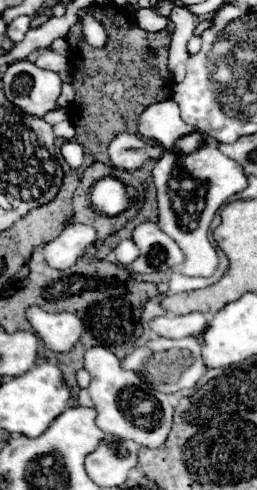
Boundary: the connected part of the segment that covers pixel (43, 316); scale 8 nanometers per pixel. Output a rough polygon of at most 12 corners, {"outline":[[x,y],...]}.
{"outline":[[38,306],[26,318],[52,352],[68,352],[84,330],[68,312]]}

